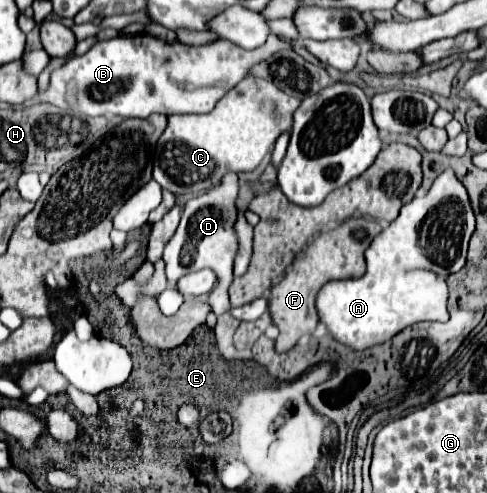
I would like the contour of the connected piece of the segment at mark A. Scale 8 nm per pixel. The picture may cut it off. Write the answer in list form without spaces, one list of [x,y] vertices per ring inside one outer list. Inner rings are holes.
[[[429,189],[425,197],[407,203],[399,217],[373,239],[365,251],[367,273],[363,277],[329,281],[319,289],[315,299],[319,321],[335,341],[355,351],[385,343],[419,321],[447,321],[449,289],[435,273],[457,273],[465,265],[471,235],[471,225],[431,225]],[[407,253],[413,253],[413,267],[407,265]]]

